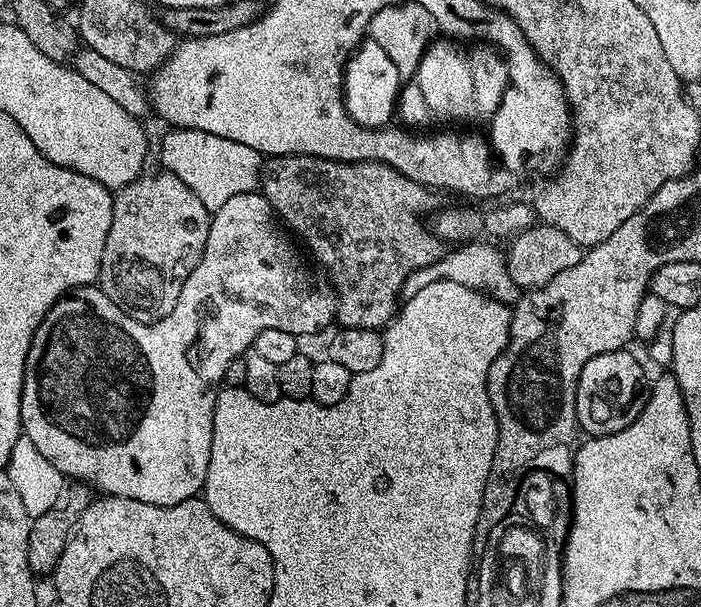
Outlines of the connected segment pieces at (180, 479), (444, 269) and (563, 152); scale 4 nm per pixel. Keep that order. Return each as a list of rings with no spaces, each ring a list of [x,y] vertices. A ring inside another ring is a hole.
[[[257,190],[254,192],[234,194],[234,198],[226,198],[226,202],[222,202],[222,206],[217,210],[217,212],[211,213],[211,217],[212,221],[210,222],[210,230],[206,234],[206,246],[204,247],[202,258],[198,258],[194,270],[190,270],[190,274],[182,286],[182,294],[178,294],[178,302],[174,302],[174,310],[170,314],[166,314],[166,318],[155,320],[152,324],[143,324],[142,322],[138,322],[134,318],[130,318],[126,315],[125,312],[123,312],[123,310],[114,302],[110,302],[110,298],[105,294],[105,292],[100,291],[99,287],[89,286],[87,288],[81,288],[56,301],[56,304],[46,314],[46,318],[38,326],[38,330],[32,335],[30,354],[26,358],[24,385],[22,386],[22,410],[20,411],[22,432],[23,435],[30,438],[30,442],[34,442],[34,446],[38,446],[39,452],[46,457],[46,462],[50,462],[50,466],[54,466],[58,469],[65,478],[71,478],[76,482],[83,482],[96,490],[101,488],[99,491],[109,496],[125,496],[126,498],[134,498],[138,502],[146,502],[147,504],[153,504],[154,506],[174,506],[178,502],[186,502],[187,500],[199,497],[204,483],[206,482],[206,470],[210,466],[210,442],[212,441],[212,435],[214,434],[214,402],[216,401],[218,385],[224,379],[226,366],[229,366],[230,362],[233,362],[234,359],[243,357],[244,353],[251,349],[252,344],[258,338],[258,334],[262,334],[262,330],[286,330],[286,334],[294,334],[298,338],[304,338],[304,336],[312,336],[315,332],[322,331],[328,323],[331,325],[333,321],[335,321],[336,293],[332,285],[324,278],[320,278],[320,281],[316,281],[316,276],[312,273],[313,265],[309,263],[307,259],[304,261],[303,258],[300,257],[301,249],[299,247],[296,249],[286,237],[280,236],[279,230],[272,225],[274,222],[277,223],[278,217],[276,213],[273,212],[268,199],[264,197],[263,191]]]
[[[468,242],[463,246],[455,247],[438,258],[438,262],[430,262],[430,266],[422,266],[414,270],[406,278],[406,282],[400,291],[401,297],[407,298],[418,294],[425,286],[434,282],[458,282],[458,286],[470,286],[470,290],[484,292],[492,296],[498,302],[509,306],[515,305],[522,292],[508,273],[508,261],[505,253],[500,252],[492,244],[480,244],[481,242]]]
[[[505,48],[502,55],[508,63],[509,80],[506,95],[496,110],[500,113],[496,116],[496,148],[500,148],[512,164],[524,164],[524,160],[528,160],[528,164],[532,164],[532,174],[555,173],[564,163],[572,139],[572,109],[568,106],[562,82],[535,54],[516,54],[512,48]]]

